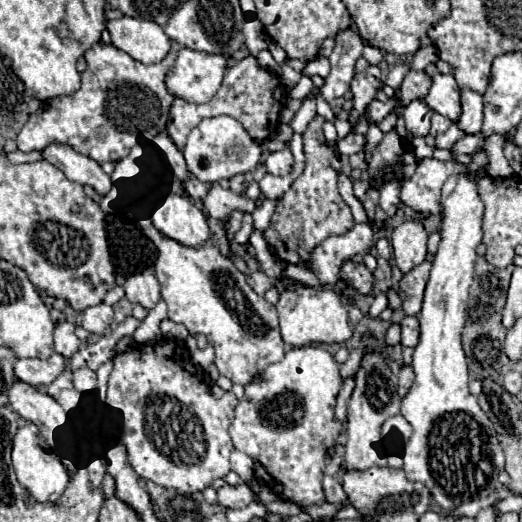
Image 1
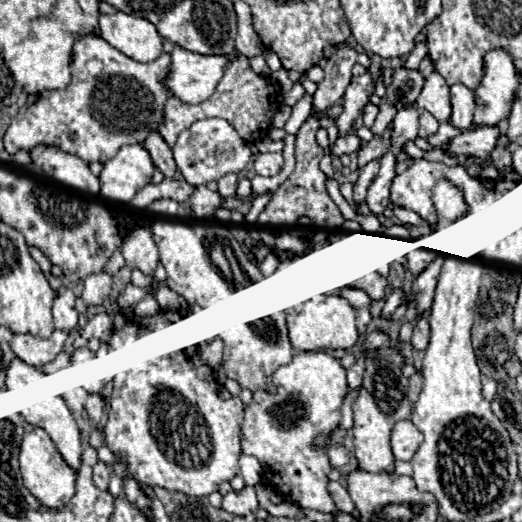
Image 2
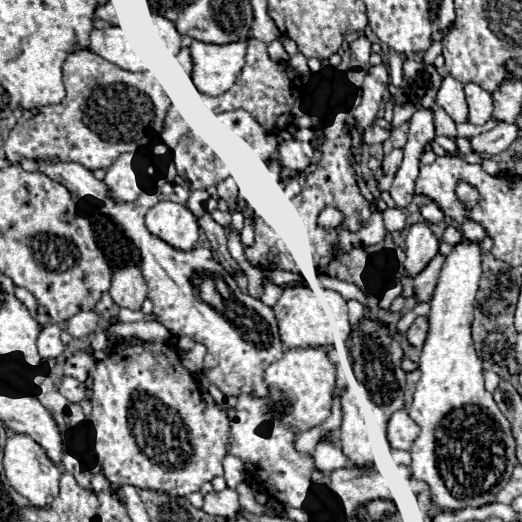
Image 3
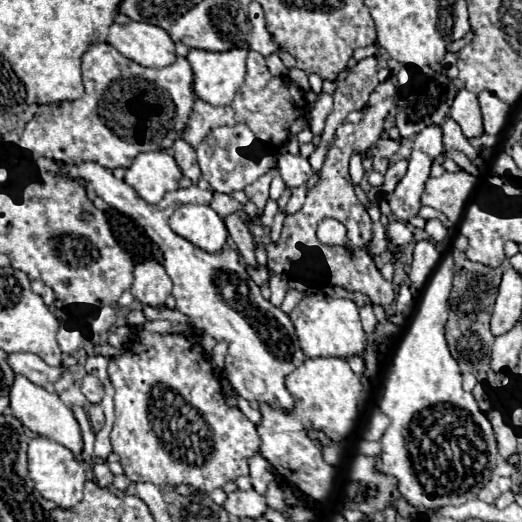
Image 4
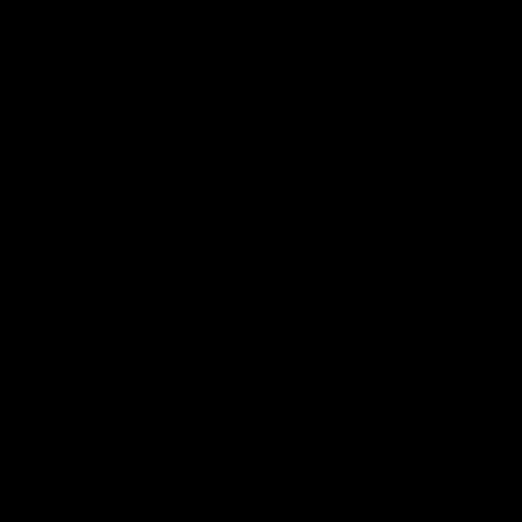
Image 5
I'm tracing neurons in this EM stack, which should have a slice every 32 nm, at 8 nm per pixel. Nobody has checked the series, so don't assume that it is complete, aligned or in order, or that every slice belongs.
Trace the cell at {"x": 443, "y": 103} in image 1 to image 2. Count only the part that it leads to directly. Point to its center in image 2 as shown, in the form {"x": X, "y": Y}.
{"x": 435, "y": 96}

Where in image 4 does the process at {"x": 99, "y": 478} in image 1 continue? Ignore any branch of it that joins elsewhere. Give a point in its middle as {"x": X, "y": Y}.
{"x": 102, "y": 472}

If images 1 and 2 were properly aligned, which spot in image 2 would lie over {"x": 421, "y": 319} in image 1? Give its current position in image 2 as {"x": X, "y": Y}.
{"x": 431, "y": 318}

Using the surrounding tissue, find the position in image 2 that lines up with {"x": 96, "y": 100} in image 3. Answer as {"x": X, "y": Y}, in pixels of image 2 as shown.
{"x": 101, "y": 88}

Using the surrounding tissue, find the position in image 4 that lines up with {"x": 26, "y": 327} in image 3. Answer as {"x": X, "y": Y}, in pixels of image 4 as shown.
{"x": 45, "y": 321}

